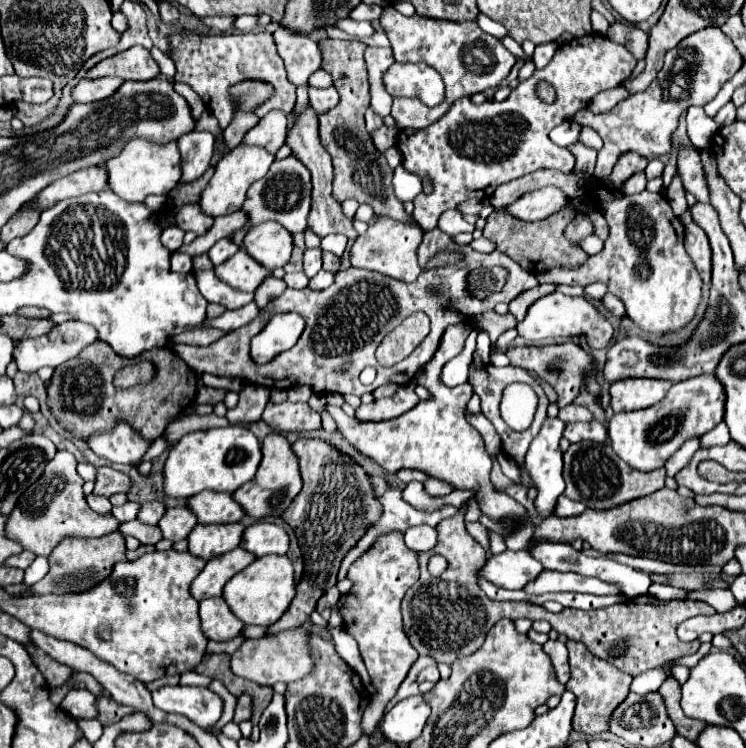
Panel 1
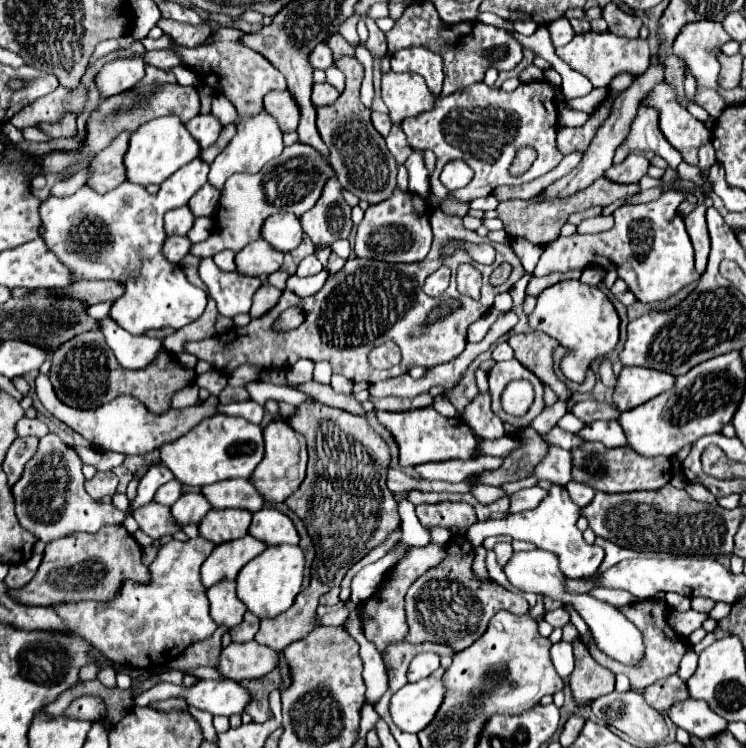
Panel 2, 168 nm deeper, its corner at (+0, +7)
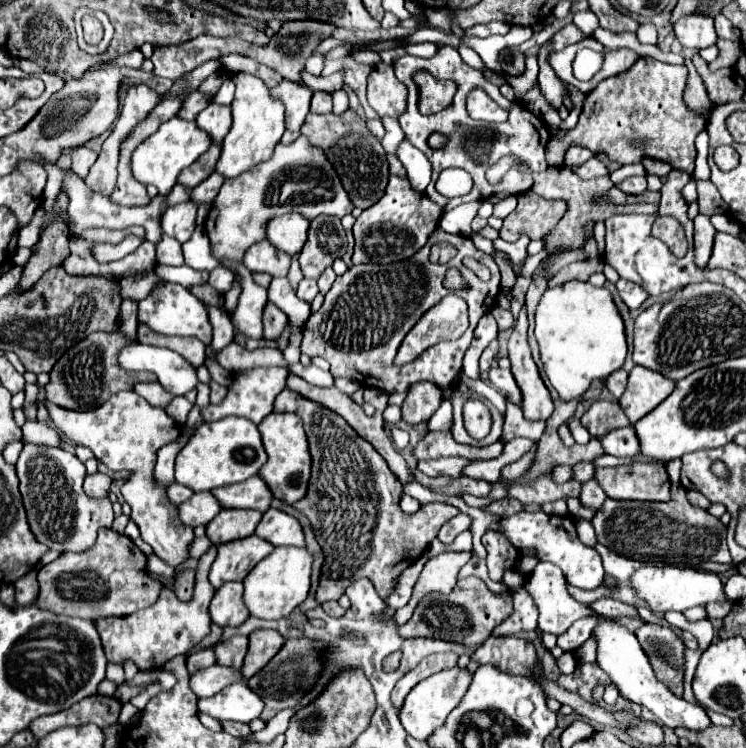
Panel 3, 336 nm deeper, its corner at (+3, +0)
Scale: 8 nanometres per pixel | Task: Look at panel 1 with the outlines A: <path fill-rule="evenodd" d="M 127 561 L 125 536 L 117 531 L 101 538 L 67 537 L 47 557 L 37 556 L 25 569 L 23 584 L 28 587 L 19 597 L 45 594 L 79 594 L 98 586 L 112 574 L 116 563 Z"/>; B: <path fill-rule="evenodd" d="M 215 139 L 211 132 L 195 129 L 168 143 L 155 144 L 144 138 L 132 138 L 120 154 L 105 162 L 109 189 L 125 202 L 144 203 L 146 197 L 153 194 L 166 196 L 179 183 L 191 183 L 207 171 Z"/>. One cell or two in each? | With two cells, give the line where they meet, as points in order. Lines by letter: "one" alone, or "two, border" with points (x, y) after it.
A: two, border (47, 556), (48, 571), (43, 577), (28, 586)
B: two, border (177, 141), (176, 144), (180, 155), (180, 182)

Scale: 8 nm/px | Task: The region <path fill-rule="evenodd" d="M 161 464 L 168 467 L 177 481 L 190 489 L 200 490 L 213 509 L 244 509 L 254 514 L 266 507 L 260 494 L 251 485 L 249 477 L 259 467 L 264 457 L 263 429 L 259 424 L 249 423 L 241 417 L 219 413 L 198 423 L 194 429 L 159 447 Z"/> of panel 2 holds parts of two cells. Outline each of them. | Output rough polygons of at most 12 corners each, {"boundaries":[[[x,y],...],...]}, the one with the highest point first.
{"boundaries":[[[219,413],[159,447],[161,464],[199,490],[249,478],[263,429]],[[249,478],[199,489],[213,509],[266,507]]]}

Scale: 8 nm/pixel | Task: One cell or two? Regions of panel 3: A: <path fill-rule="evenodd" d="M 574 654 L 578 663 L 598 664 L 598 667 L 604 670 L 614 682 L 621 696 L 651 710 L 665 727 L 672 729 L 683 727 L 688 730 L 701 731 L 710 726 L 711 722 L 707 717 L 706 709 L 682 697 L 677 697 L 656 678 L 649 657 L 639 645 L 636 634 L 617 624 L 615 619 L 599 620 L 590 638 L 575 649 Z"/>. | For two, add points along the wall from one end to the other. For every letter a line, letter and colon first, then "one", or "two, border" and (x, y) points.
A: two, border (593, 634), (596, 644), (596, 662)

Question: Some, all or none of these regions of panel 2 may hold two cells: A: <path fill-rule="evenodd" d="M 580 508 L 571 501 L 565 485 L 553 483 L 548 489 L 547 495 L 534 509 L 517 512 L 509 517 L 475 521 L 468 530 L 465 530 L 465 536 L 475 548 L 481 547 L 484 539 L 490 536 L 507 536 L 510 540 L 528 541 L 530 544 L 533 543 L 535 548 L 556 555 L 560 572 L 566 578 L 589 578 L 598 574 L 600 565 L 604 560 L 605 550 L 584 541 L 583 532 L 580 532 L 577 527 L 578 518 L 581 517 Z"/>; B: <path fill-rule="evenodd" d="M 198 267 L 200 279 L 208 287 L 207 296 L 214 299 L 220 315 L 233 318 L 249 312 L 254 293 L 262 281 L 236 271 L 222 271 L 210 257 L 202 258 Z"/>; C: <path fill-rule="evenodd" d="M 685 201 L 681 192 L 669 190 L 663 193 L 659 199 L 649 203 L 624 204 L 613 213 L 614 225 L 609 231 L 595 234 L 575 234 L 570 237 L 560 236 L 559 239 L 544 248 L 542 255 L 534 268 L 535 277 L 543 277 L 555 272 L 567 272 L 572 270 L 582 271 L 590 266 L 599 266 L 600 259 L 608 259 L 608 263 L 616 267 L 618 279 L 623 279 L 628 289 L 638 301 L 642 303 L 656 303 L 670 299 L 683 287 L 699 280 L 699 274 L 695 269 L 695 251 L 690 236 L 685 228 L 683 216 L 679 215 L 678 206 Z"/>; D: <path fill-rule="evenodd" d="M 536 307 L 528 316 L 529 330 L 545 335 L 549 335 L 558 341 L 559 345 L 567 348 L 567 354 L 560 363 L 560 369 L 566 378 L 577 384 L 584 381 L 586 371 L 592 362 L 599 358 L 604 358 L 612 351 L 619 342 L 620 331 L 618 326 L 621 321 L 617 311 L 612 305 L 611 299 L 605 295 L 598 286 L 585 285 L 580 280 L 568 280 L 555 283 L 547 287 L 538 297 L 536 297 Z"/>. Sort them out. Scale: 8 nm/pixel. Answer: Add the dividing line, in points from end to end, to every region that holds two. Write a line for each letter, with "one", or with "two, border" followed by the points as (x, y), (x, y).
A: one
B: one
C: one
D: one

